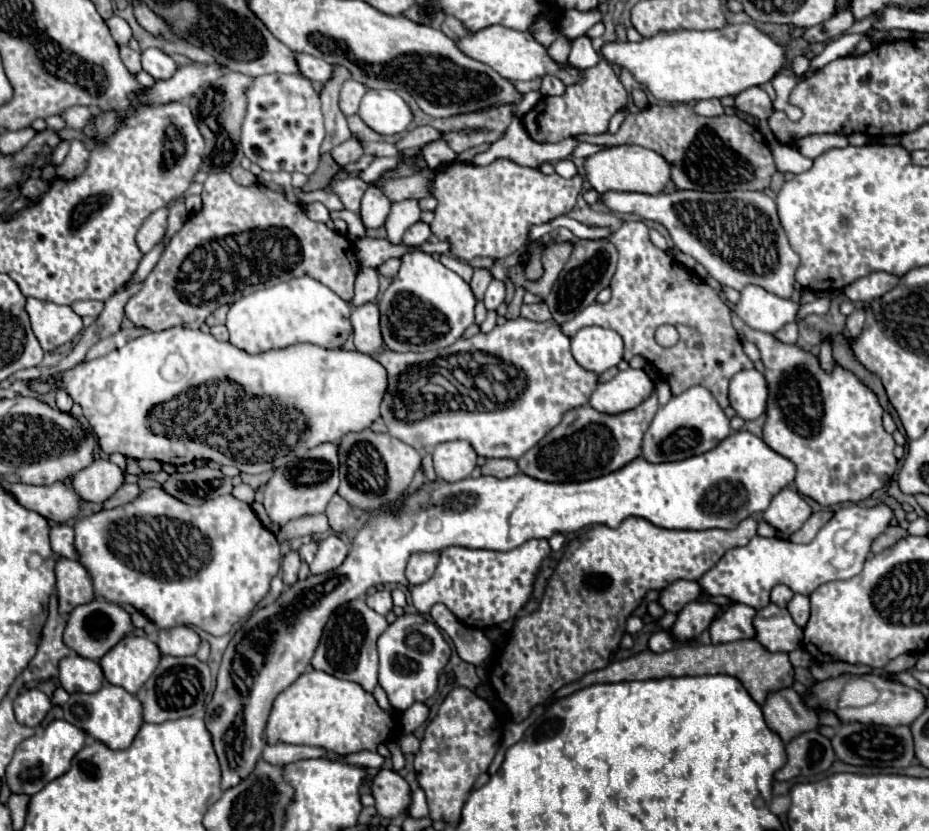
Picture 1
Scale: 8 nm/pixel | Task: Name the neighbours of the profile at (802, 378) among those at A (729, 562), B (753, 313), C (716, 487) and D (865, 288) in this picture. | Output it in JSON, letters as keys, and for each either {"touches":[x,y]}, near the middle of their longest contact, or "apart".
{"A":{"touches":[851,503]},"B":{"touches":[747,324]},"C":{"touches":[783,457]},"D":"apart"}

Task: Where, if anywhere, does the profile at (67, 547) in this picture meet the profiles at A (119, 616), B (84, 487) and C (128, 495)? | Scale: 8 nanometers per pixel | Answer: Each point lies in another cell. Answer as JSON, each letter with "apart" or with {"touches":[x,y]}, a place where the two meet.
{"A":"apart","B":"apart","C":"apart"}

